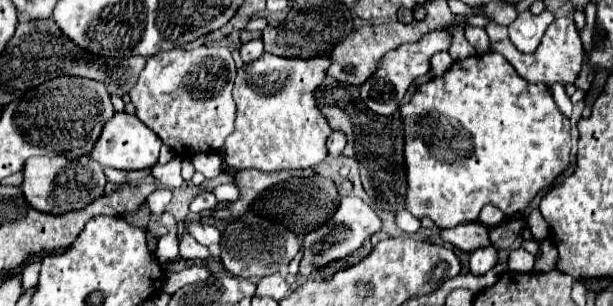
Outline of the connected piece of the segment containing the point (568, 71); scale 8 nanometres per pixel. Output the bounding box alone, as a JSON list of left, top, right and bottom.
[491,17,583,87]

